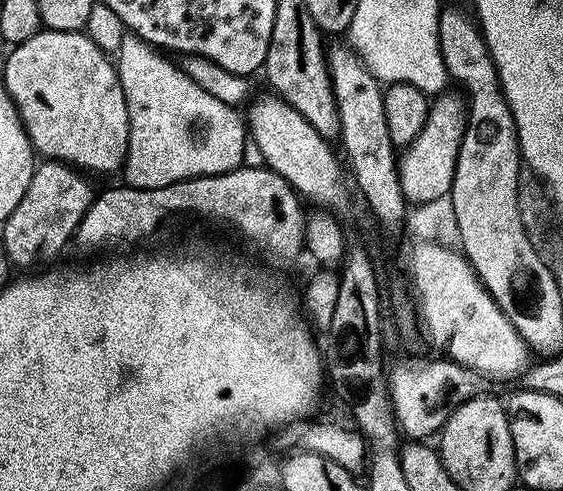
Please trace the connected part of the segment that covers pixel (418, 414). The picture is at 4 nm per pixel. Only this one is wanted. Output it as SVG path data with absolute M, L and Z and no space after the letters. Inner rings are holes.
M407 357L390 366L385 384L390 390L391 408L398 428L411 439L431 439L447 422L452 408L460 401L484 396L488 392L488 378L475 369L467 369L450 359L443 361L419 361Z

